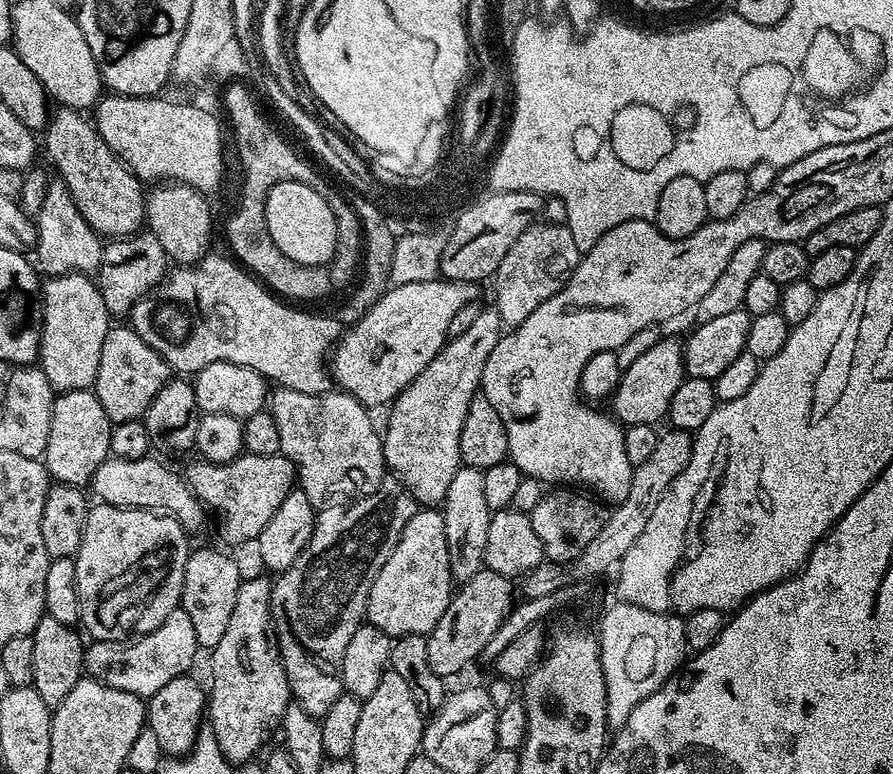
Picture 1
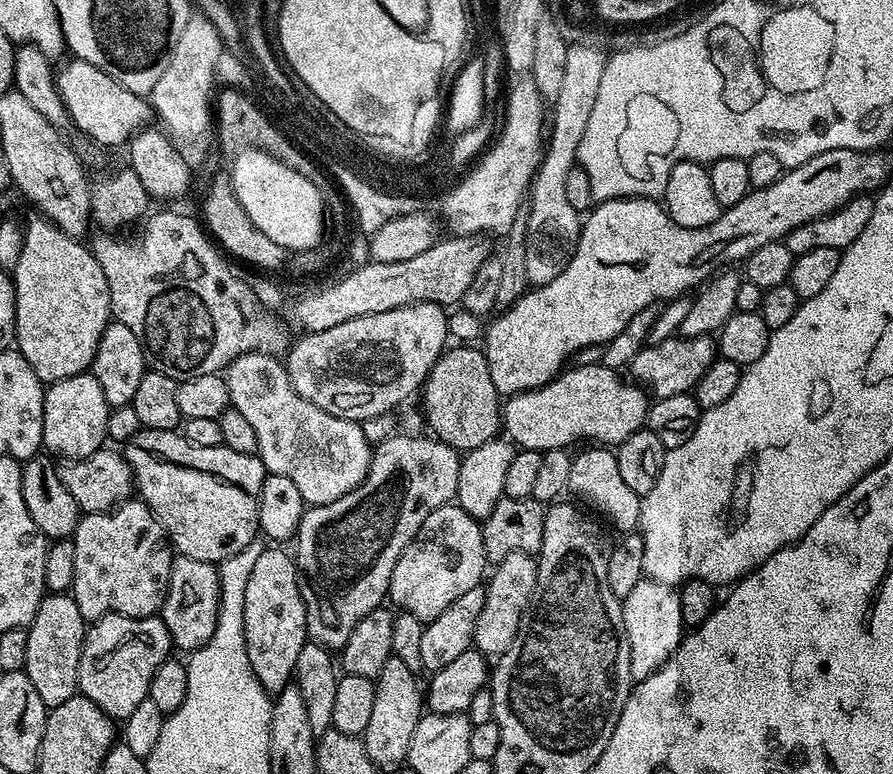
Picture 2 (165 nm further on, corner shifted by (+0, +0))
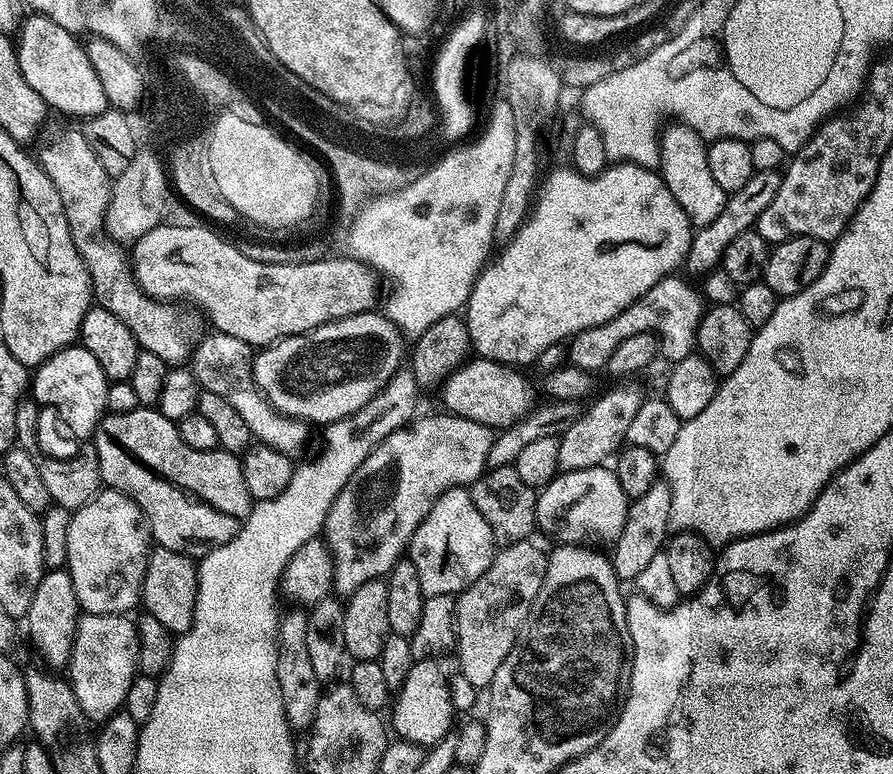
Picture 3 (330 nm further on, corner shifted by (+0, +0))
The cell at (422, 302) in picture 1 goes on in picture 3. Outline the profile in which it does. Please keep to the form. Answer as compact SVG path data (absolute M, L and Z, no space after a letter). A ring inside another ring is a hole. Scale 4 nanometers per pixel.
M373 310L347 316L259 349L252 362L252 377L256 379L260 392L276 407L277 412L285 412L287 416L307 420L313 425L327 426L362 410L362 406L366 406L366 402L370 402L370 398L374 398L374 394L390 382L393 374L401 371L403 364L400 363L406 360L404 333L387 315L380 313L379 316L378 313Z

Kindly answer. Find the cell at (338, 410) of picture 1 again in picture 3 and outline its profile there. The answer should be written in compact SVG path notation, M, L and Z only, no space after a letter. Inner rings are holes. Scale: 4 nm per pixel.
M213 331L205 335L203 342L192 355L190 367L203 391L210 394L222 394L238 414L242 414L246 426L250 426L253 437L267 448L285 452L295 457L308 444L309 421L287 416L277 412L276 407L260 392L256 379L252 377L254 349L251 344L242 342L242 338L230 338L230 334Z

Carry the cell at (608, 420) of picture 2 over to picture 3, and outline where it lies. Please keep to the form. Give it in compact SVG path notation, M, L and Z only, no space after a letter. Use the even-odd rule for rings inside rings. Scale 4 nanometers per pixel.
M472 358L449 374L442 385L444 404L449 413L493 430L503 430L521 420L537 403L532 384L511 364Z

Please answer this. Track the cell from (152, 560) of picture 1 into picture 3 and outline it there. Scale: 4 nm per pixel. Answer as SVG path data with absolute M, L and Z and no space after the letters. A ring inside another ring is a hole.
M105 487L96 493L90 502L75 509L70 518L70 530L66 530L66 570L74 582L74 594L81 609L87 614L121 614L131 613L131 608L141 603L140 591L144 585L144 575L148 565L150 551L150 533L144 512L124 492L116 492Z

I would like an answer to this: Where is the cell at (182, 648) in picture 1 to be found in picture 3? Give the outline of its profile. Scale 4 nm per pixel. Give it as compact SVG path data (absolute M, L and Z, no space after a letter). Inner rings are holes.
M84 614L76 627L74 650L70 654L70 662L66 669L67 679L78 698L78 706L82 706L85 716L92 722L103 722L121 711L126 702L126 690L130 690L130 682L138 675L138 650L140 635L135 623L127 615L121 614Z

